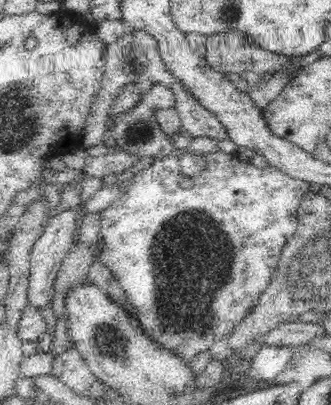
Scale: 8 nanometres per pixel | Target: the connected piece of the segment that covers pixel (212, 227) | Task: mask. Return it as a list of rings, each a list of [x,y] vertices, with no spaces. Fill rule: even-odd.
[[[188,147],[183,150],[174,148],[170,155],[155,159],[148,169],[136,172],[131,177],[126,191],[108,209],[100,212],[100,251],[98,255],[117,280],[118,287],[124,290],[125,296],[129,299],[131,308],[127,313],[137,318],[143,331],[157,343],[158,347],[165,347],[174,355],[183,357],[184,361],[189,364],[196,355],[209,351],[216,341],[231,334],[242,319],[252,311],[258,297],[268,287],[272,281],[272,275],[277,271],[283,247],[297,230],[299,207],[308,190],[309,183],[290,177],[277,167],[268,166],[260,169],[249,161],[240,160],[236,153],[228,154],[218,150],[200,156],[188,152]],[[179,177],[190,177],[193,179],[193,186],[182,188],[178,184]]]

